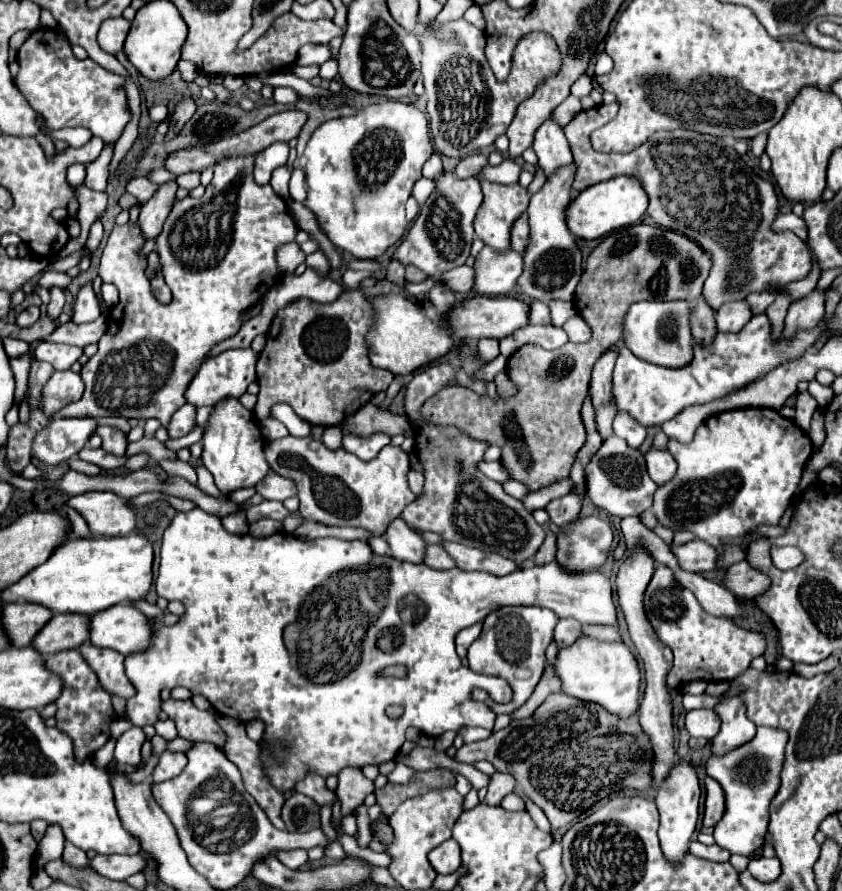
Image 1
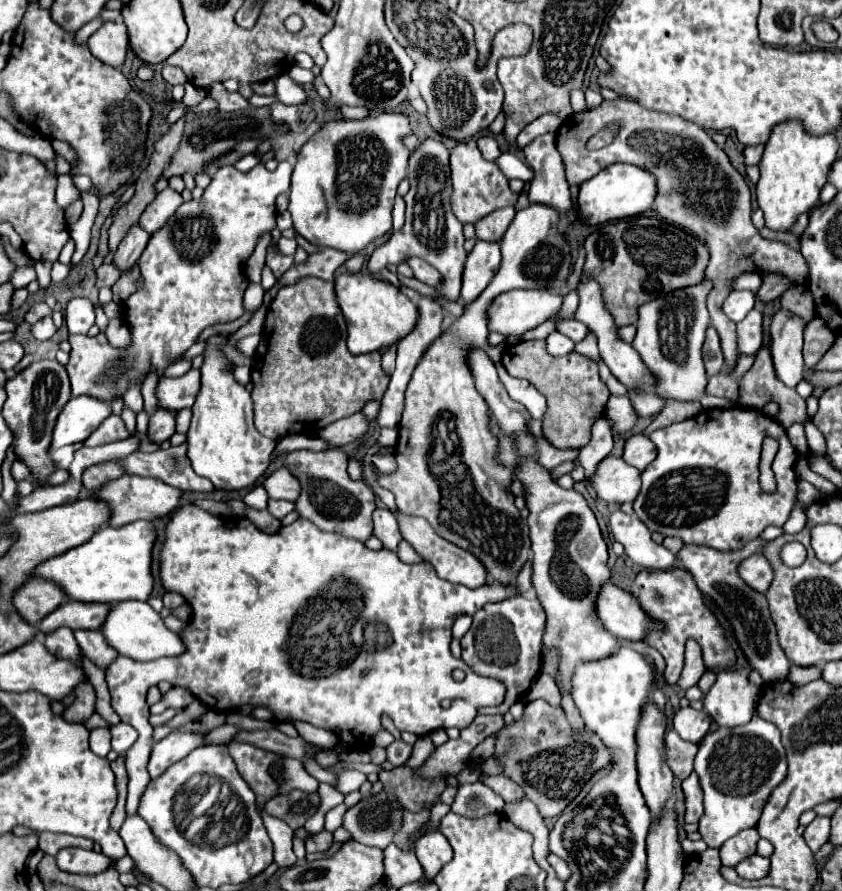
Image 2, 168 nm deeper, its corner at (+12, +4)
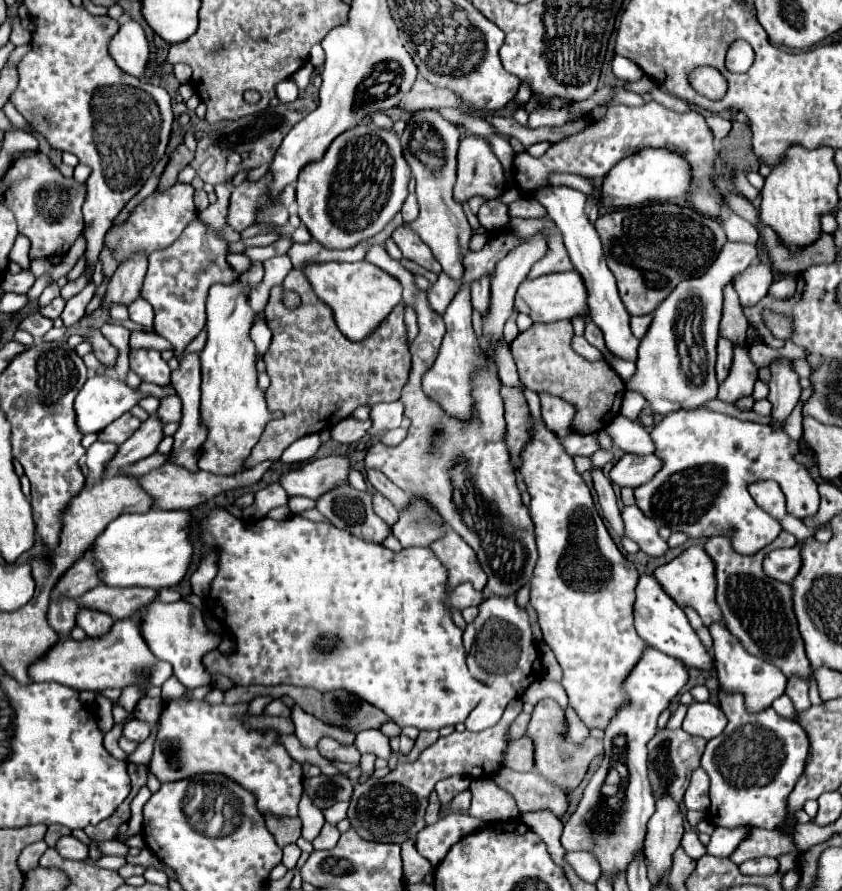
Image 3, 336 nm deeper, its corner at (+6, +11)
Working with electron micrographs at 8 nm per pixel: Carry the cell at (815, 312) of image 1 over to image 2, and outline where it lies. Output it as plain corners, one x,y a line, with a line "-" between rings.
790,312
774,314
770,322
772,334
772,362
774,372
788,388
796,388
802,382
804,362
802,362
802,338
806,322

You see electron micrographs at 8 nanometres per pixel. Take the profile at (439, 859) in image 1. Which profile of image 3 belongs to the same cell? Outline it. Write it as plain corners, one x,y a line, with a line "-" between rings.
446,815
440,817
434,825
426,825
418,837
416,837
416,849
422,857
426,857
432,867
438,865
450,851
450,847
460,841
460,837
466,837
466,833
472,833
474,829
480,829
484,823
470,815

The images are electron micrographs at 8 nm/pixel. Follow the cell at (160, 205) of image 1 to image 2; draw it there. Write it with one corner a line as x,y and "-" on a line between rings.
136,224
132,226
132,230
126,234
126,238
120,242
112,264
120,270
120,272
128,272
130,268
134,268
134,264
138,262
138,258
142,256
146,244
148,244
148,234

